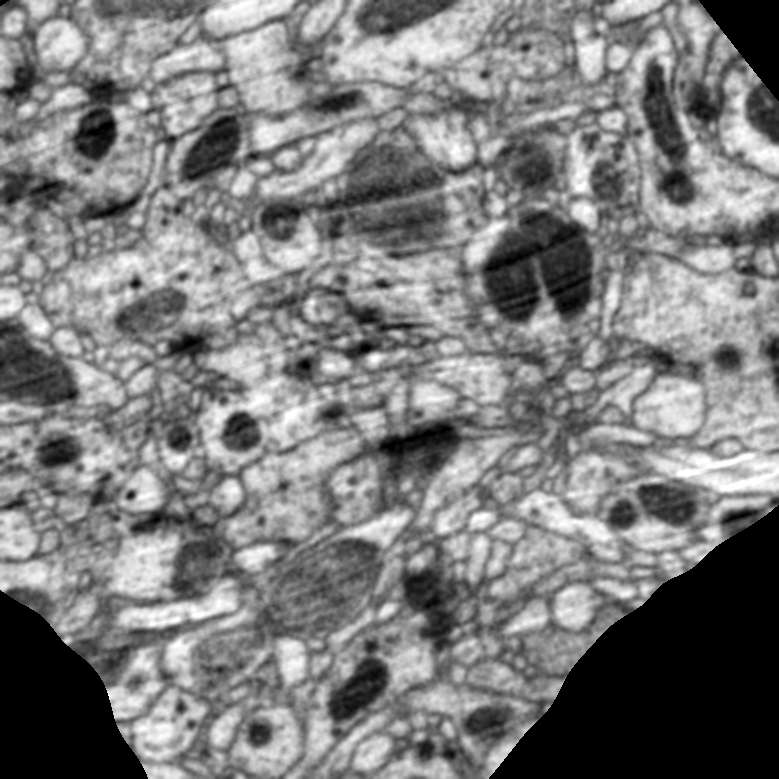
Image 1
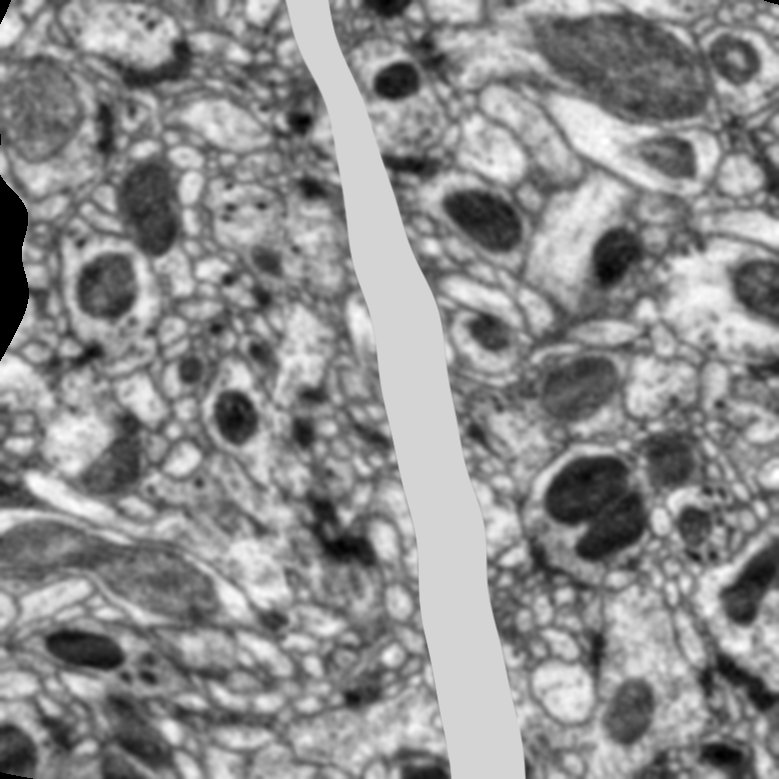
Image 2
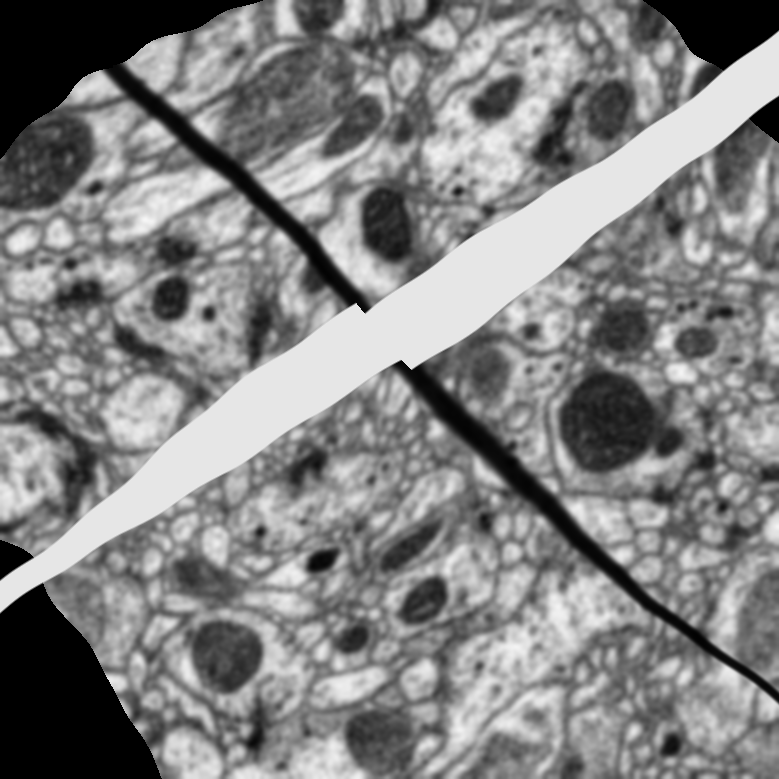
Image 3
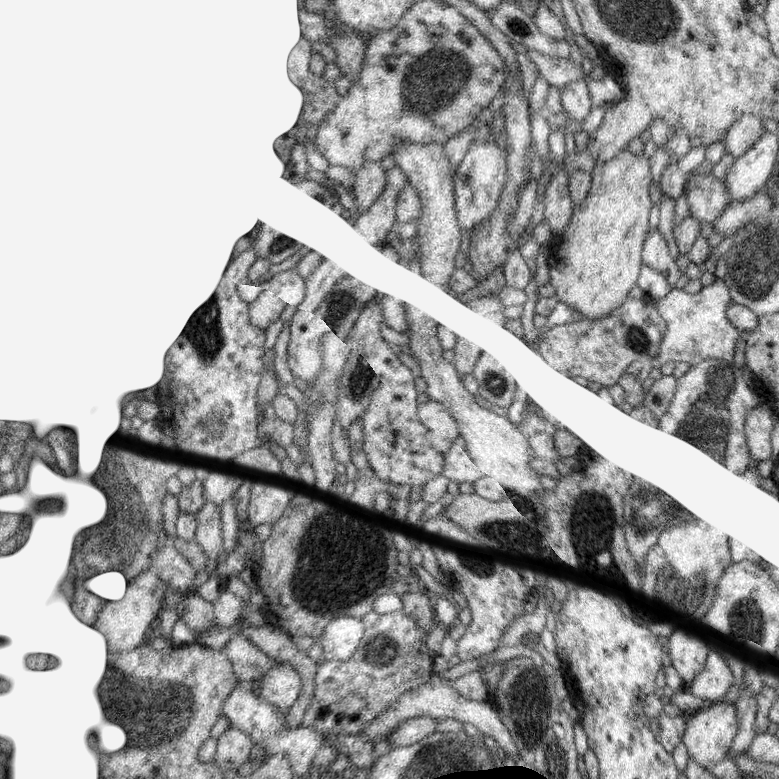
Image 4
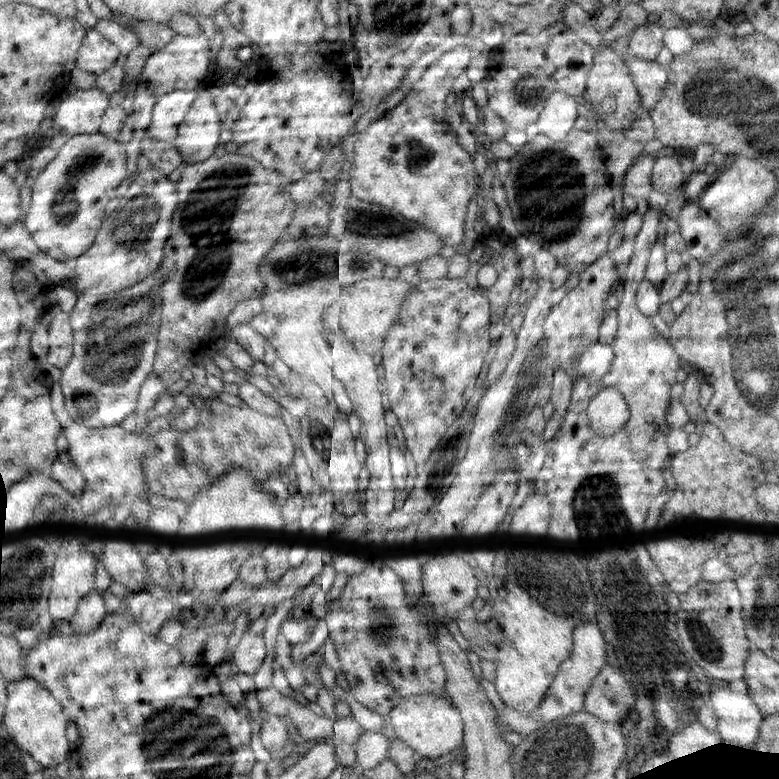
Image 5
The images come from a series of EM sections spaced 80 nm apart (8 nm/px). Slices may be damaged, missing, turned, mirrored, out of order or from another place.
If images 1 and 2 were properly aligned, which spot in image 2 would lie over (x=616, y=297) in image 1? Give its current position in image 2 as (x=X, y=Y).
(x=619, y=583)

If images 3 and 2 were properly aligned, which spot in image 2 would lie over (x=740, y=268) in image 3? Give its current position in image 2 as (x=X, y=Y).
(x=773, y=529)

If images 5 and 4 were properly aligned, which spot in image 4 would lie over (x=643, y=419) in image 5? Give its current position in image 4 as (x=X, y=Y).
(x=178, y=425)

